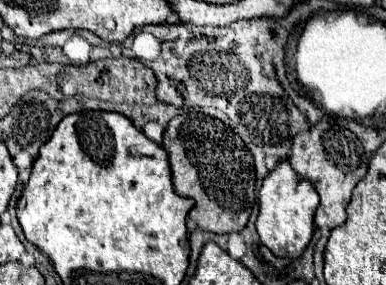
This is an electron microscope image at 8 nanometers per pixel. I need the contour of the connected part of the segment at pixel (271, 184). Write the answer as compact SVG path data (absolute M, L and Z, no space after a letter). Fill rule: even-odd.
M280 161L262 181L260 187L260 213L256 219L256 231L262 241L274 255L296 259L302 255L304 247L312 239L314 231L314 211L320 203L318 193L310 181L298 177L288 161Z

